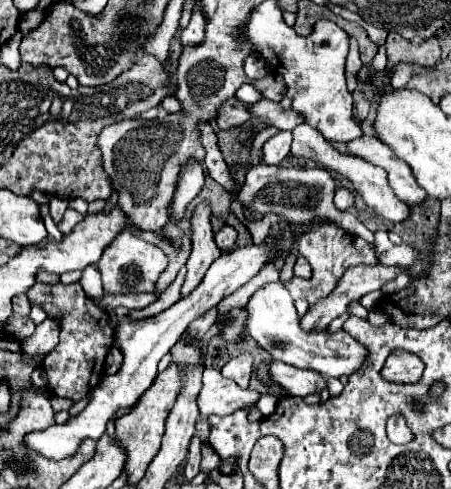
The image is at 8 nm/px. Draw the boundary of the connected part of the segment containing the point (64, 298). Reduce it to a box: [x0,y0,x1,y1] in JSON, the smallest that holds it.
[27,282,113,402]

